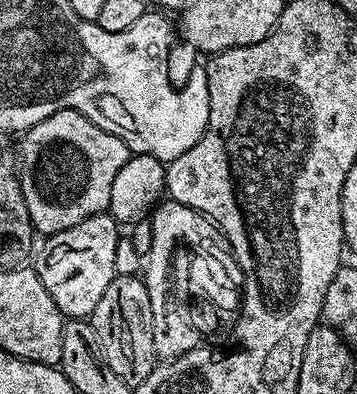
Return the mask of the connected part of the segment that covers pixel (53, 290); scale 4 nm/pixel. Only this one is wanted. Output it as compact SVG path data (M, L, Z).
M104 211L69 227L60 233L52 233L43 246L38 246L33 257L35 274L45 283L45 291L53 295L53 303L67 319L87 319L101 303L105 287L117 276L115 260L121 226L110 212Z

